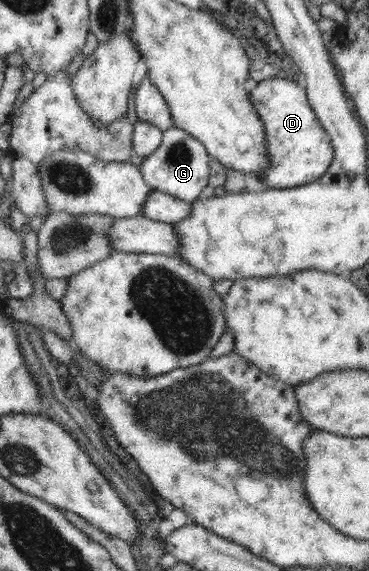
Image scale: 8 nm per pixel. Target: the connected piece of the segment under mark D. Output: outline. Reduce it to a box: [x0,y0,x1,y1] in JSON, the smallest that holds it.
[249,78,334,188]

